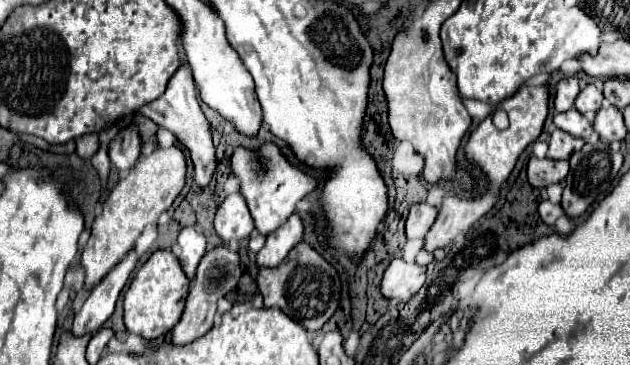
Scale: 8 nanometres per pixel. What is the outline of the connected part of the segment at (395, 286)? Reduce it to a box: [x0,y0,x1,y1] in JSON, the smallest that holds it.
[381,258,425,300]

